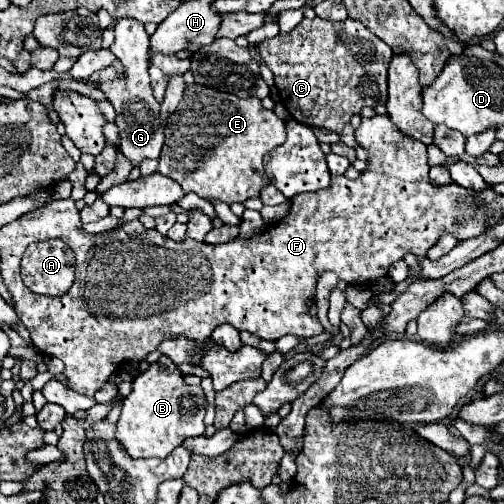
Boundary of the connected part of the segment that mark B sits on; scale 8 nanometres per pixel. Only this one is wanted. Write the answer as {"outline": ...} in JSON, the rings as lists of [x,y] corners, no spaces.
{"outline":[[[168,356],[150,364],[150,368],[132,382],[132,392],[122,404],[116,440],[132,458],[166,458],[186,438],[200,436],[206,430],[206,396],[202,388],[186,386],[178,366],[168,360]]]}

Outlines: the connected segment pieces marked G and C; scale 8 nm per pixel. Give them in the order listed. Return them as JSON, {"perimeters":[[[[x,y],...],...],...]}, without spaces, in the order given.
{"perimeters":[[[[124,18],[116,22],[116,40],[110,46],[110,52],[122,62],[122,72],[112,70],[112,66],[96,72],[86,80],[94,88],[102,90],[110,104],[116,110],[116,126],[120,134],[120,152],[132,162],[134,168],[138,168],[144,160],[152,158],[158,160],[162,144],[164,144],[164,128],[160,120],[160,104],[152,94],[150,88],[150,38],[144,30],[144,26],[132,18]]],[[[318,16],[312,20],[304,18],[292,32],[260,42],[258,50],[274,74],[284,108],[300,124],[340,134],[364,106],[386,104],[386,72],[392,48],[358,20],[332,22]]]]}

